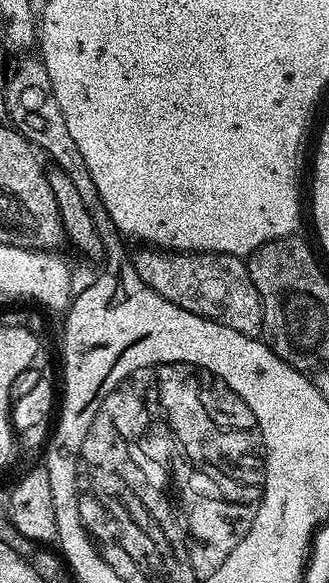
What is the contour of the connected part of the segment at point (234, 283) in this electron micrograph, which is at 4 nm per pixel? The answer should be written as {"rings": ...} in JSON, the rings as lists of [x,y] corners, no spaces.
{"rings":[[[140,248],[136,259],[130,264],[142,276],[142,280],[158,296],[170,300],[170,304],[178,304],[178,308],[186,308],[186,312],[194,312],[203,318],[214,320],[226,328],[234,328],[234,332],[242,332],[251,338],[260,338],[264,333],[264,309],[262,300],[254,288],[248,275],[248,268],[244,258],[235,258],[232,254],[210,254],[207,252],[181,252],[179,250],[165,250],[163,248]]]}

